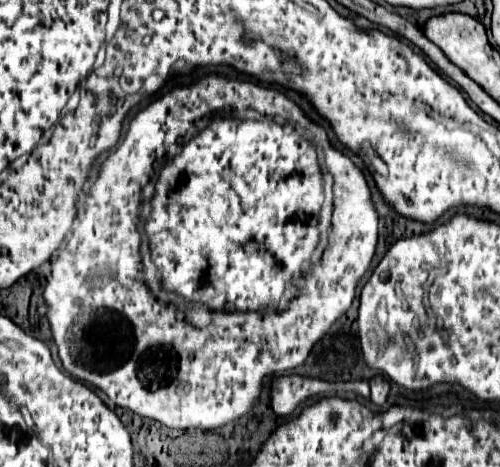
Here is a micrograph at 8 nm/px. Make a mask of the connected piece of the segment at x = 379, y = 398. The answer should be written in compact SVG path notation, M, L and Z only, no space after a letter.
M375 376L371 380L371 402L375 406L383 406L389 396L389 382L383 376Z

